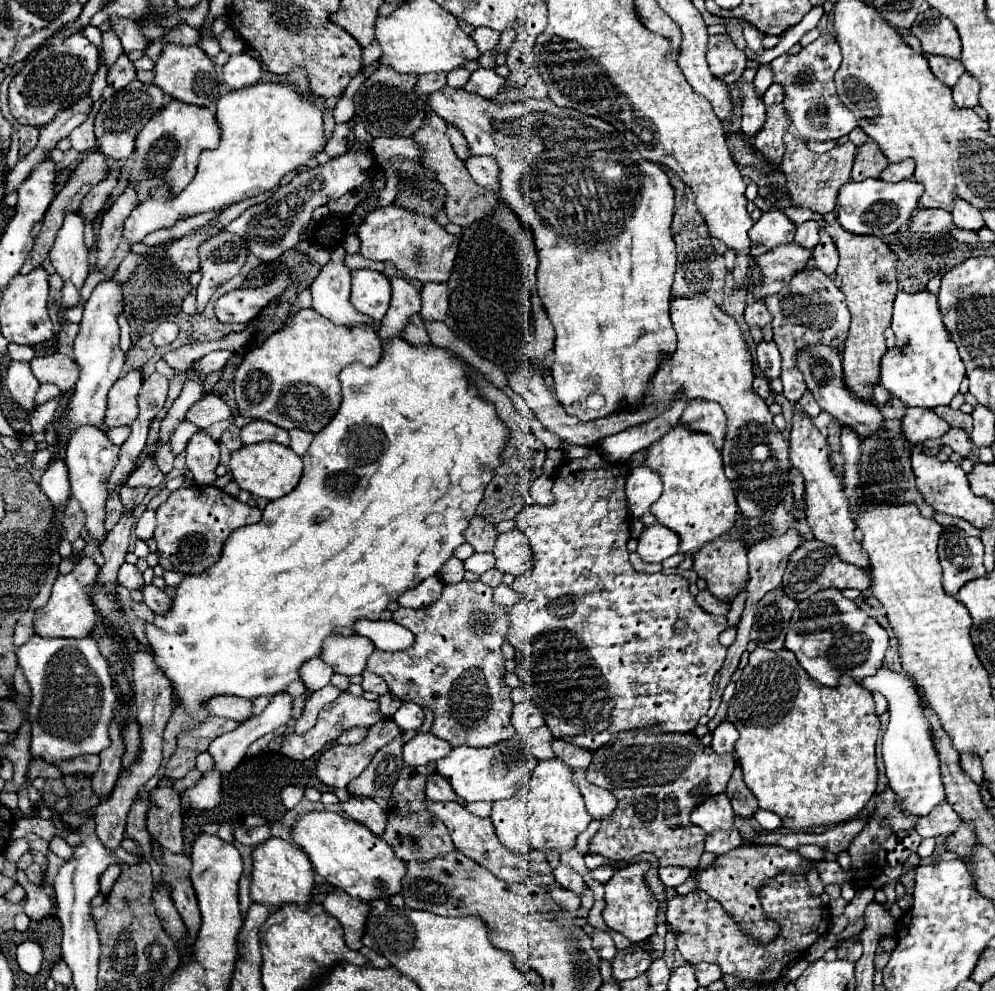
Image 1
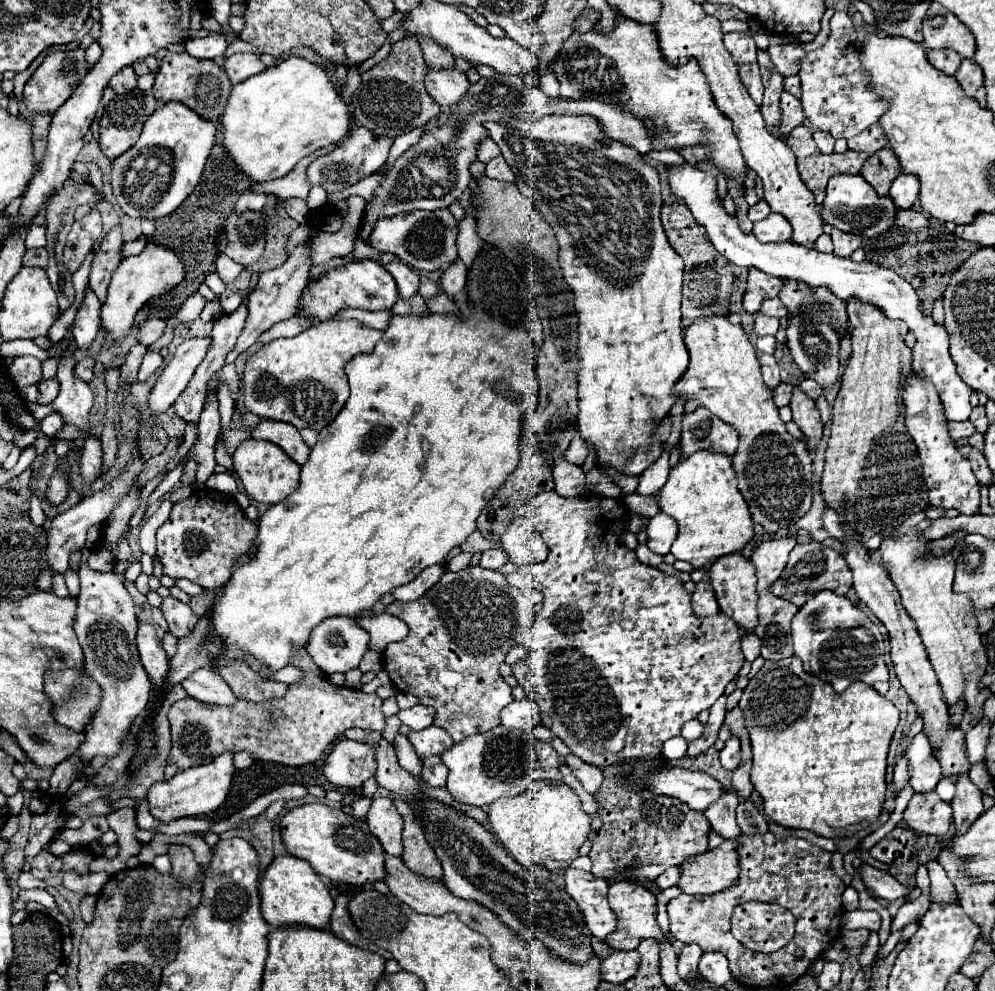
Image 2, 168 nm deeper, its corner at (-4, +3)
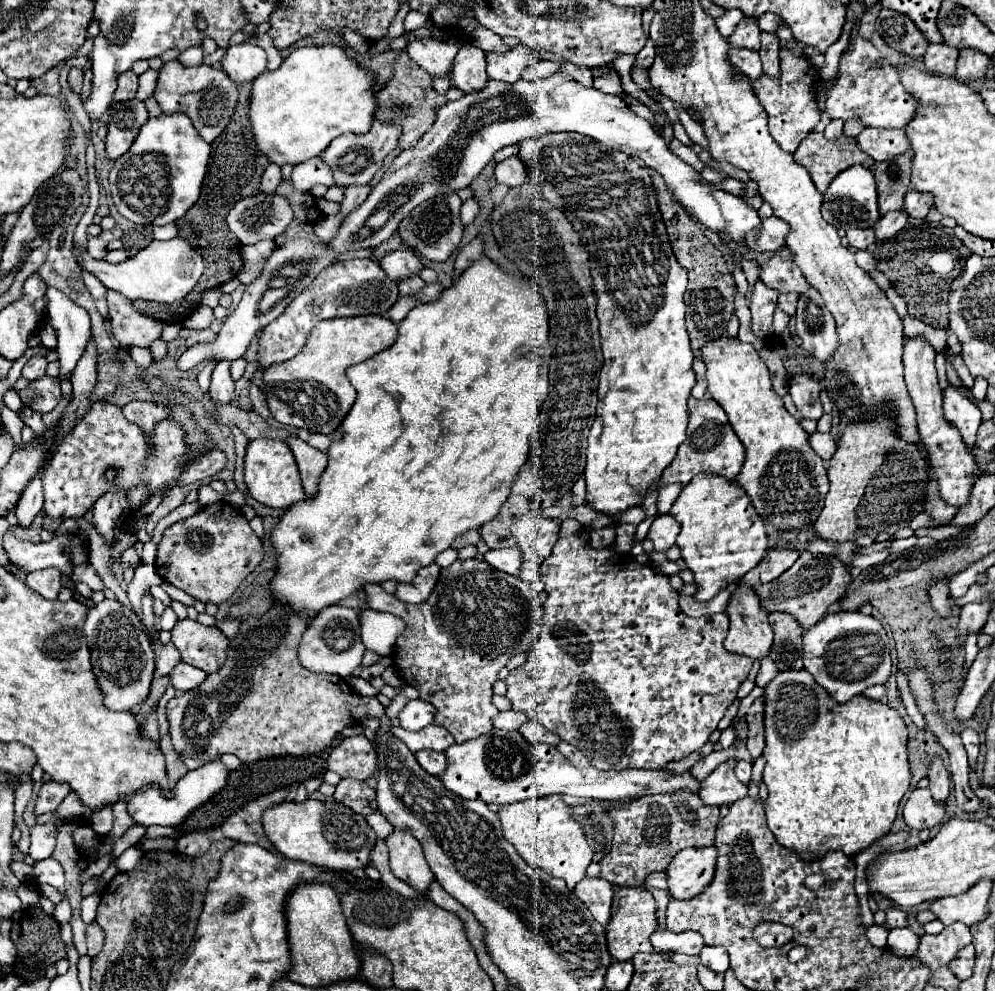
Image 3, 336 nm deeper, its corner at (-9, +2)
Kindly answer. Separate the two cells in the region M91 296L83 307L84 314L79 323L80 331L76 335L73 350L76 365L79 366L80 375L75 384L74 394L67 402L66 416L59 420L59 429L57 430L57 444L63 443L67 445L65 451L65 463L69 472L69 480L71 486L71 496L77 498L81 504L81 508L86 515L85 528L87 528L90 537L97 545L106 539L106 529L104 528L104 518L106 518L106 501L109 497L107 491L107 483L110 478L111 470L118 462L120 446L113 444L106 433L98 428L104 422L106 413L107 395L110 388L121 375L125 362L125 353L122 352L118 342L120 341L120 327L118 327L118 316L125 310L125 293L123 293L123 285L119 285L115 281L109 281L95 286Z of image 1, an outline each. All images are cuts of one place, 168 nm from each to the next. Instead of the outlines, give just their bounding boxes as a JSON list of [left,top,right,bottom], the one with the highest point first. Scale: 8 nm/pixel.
[[56,280,126,446],[65,425,121,545]]

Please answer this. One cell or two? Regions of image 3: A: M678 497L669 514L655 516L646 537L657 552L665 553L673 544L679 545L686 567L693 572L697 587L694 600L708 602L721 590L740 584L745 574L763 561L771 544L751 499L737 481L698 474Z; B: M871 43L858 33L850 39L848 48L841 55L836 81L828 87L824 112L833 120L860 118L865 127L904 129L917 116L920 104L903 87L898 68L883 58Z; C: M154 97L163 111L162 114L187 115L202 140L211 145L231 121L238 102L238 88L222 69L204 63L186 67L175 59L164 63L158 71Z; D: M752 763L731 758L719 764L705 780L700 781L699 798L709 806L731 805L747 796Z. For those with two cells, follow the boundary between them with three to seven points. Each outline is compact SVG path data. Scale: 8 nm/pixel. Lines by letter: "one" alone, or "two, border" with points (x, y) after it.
A: two, border (669, 514), (679, 524), (676, 542)
B: one
C: one
D: two, border (738, 759), (733, 771), (735, 776), (746, 785)

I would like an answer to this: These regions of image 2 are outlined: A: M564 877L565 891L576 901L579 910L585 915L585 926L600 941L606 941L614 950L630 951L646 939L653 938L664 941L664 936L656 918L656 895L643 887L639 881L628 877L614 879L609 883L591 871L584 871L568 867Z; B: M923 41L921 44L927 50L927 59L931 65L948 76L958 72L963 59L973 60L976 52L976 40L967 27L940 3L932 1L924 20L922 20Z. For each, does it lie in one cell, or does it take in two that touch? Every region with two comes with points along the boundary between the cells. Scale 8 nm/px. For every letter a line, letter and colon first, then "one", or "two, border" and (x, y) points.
A: two, border (610, 883), (606, 898), (609, 907), (615, 914), (616, 925), (613, 932), (605, 940)
B: two, border (927, 50), (951, 48), (963, 58)

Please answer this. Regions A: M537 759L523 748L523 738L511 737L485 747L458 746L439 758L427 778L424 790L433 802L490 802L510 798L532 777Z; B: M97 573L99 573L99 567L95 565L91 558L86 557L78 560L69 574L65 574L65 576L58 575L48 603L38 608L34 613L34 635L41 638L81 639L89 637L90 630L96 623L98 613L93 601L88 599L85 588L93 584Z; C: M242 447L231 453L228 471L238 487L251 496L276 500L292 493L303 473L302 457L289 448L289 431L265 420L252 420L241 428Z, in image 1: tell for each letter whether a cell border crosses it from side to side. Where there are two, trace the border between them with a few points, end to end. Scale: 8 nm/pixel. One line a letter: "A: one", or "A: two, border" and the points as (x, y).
A: two, border (433, 770), (445, 777), (459, 800)
B: one
C: two, border (243, 445), (269, 440), (288, 447)

